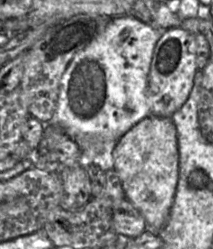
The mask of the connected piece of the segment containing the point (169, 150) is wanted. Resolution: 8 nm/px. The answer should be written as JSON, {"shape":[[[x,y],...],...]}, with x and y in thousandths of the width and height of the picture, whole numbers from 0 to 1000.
{"shape":[[[704,458],[653,486],[554,562],[531,655],[592,799],[676,867],[690,920],[746,936],[789,884],[840,719],[831,522],[808,478]]]}

